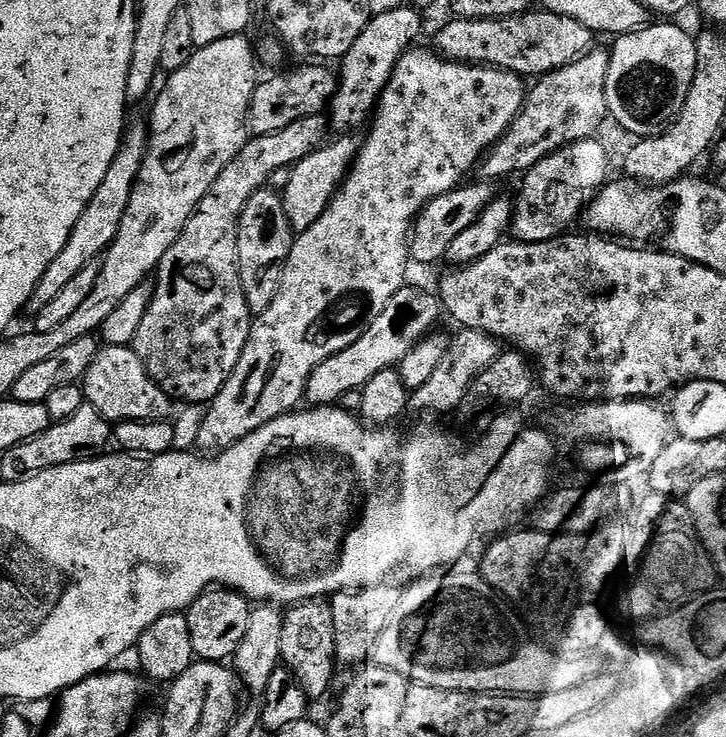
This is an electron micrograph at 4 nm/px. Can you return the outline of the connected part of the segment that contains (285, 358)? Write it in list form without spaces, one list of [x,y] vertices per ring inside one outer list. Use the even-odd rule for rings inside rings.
[[[418,47],[409,48],[394,66],[392,77],[381,93],[370,120],[372,133],[368,140],[366,136],[361,143],[356,163],[330,206],[322,218],[310,226],[310,230],[299,233],[293,239],[284,277],[274,302],[270,302],[270,310],[253,319],[246,350],[242,350],[242,358],[238,358],[234,374],[210,401],[209,412],[196,432],[195,447],[201,453],[224,452],[268,422],[274,422],[274,418],[301,407],[310,374],[314,374],[314,370],[327,358],[358,342],[363,332],[363,327],[359,325],[350,329],[336,328],[326,337],[312,336],[316,323],[347,296],[365,296],[370,302],[371,315],[385,309],[390,298],[405,287],[407,280],[404,279],[408,276],[410,265],[410,237],[416,217],[431,200],[461,187],[466,180],[464,175],[479,165],[485,153],[503,138],[508,127],[515,122],[516,115],[524,109],[526,84],[521,77],[501,68],[462,64],[459,60],[441,56],[431,47]]]

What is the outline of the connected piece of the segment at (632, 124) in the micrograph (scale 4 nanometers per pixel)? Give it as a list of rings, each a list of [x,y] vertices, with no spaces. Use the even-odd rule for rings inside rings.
[[[655,22],[631,32],[625,36],[615,37],[610,48],[610,70],[606,70],[606,106],[611,123],[616,123],[632,138],[657,136],[675,120],[682,110],[682,102],[690,94],[690,86],[694,82],[694,66],[696,65],[696,41],[693,33],[679,28],[676,22]]]

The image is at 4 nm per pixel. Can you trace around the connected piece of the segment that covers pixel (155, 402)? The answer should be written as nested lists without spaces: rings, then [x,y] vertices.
[[[101,347],[100,353],[90,362],[82,381],[84,399],[109,422],[122,420],[168,420],[173,401],[164,389],[159,388],[150,377],[138,354],[127,348]]]

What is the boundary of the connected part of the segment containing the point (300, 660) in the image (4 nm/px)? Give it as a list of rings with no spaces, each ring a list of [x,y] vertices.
[[[321,601],[293,605],[285,613],[281,645],[283,665],[295,674],[296,680],[306,690],[309,699],[316,702],[324,697],[332,684],[337,665],[331,605]]]

